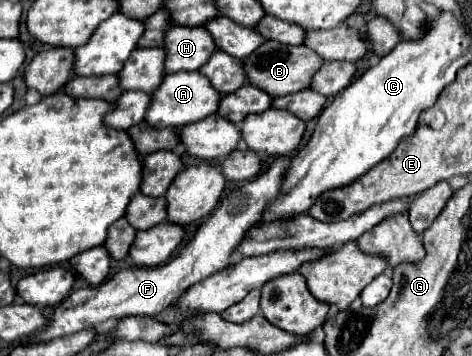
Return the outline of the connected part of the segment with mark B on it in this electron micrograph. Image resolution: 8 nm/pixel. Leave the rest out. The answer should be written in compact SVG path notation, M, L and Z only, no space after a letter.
M264 42L242 62L244 62L242 68L244 68L248 84L268 92L270 96L286 96L286 94L308 88L312 74L316 72L316 68L322 66L324 60L320 60L320 56L316 56L312 50L308 50L304 46L286 46L280 42Z

